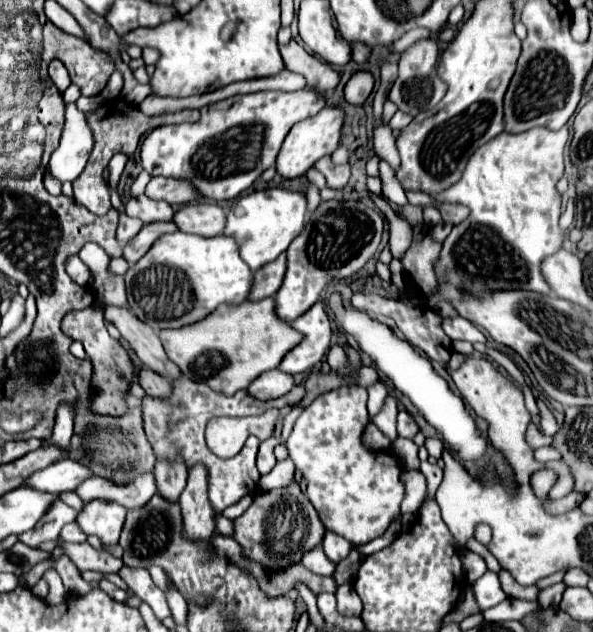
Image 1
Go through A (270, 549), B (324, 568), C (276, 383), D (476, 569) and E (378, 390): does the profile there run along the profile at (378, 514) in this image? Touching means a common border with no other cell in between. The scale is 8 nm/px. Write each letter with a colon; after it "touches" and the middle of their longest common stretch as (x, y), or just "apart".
A: touches (316, 511)
B: apart
C: apart
D: apart
E: touches (366, 404)

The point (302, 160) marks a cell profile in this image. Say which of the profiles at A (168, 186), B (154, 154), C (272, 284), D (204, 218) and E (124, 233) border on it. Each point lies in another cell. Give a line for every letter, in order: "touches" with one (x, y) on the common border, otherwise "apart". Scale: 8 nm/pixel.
A: apart
B: touches (291, 128)
C: apart
D: apart
E: apart

